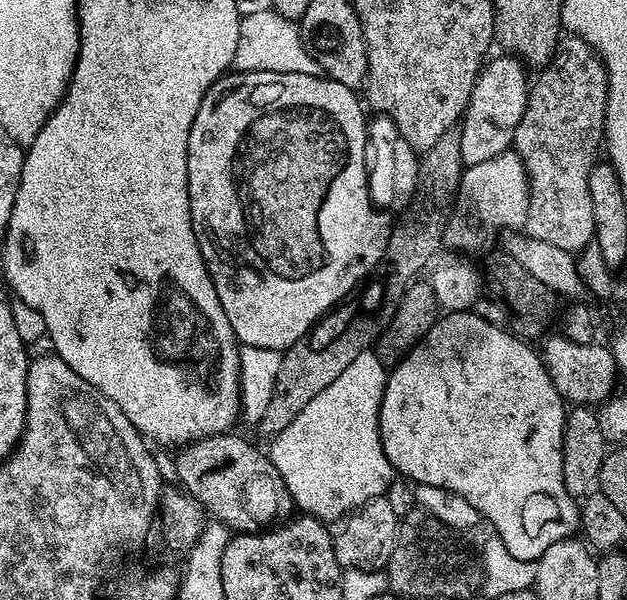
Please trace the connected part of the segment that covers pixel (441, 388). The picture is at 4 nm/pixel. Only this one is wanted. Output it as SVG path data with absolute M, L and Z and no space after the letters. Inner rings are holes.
M448 312L440 316L439 321L424 335L423 340L413 346L410 353L394 366L387 374L387 386L381 399L379 412L379 434L385 451L385 459L389 459L392 470L403 477L408 477L415 485L428 485L429 487L445 487L461 499L469 499L473 507L477 507L480 518L492 525L494 536L505 543L509 552L519 560L534 561L538 559L553 543L565 541L576 536L581 525L581 509L576 498L569 495L563 478L563 432L567 422L568 406L563 396L553 387L553 379L543 365L542 356L530 349L528 342L514 333L478 317L478 312L466 313Z

